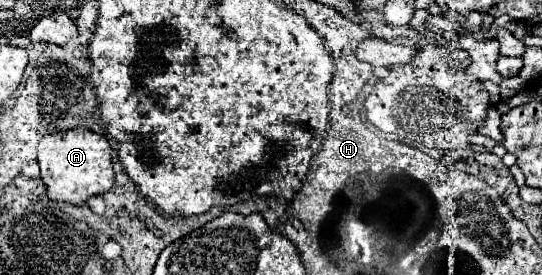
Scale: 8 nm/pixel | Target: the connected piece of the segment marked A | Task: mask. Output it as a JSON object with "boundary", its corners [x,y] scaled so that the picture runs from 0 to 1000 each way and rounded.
{"boundary":[[[138,462],[120,484],[83,491],[72,513],[72,600],[76,651],[87,673],[87,702],[98,731],[149,745],[168,709],[190,709],[208,680],[205,527],[190,491],[172,484],[161,462]]]}

